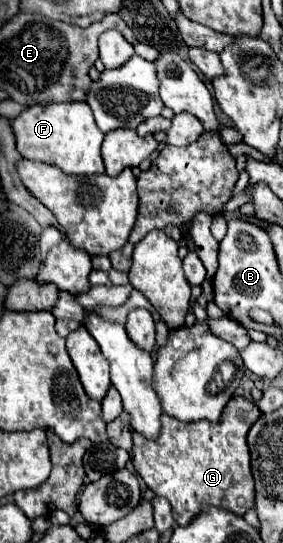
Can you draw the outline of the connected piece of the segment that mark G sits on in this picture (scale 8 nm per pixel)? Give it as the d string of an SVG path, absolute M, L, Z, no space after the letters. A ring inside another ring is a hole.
M233 397L217 423L201 421L187 425L163 413L163 427L155 441L133 431L131 461L135 471L155 495L169 499L177 525L189 525L191 519L203 511L203 505L223 507L239 517L255 507L247 433L259 415L261 411L255 403L245 401L243 397Z

